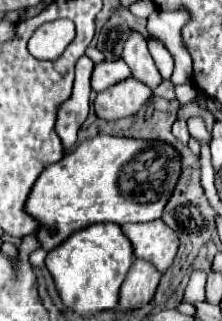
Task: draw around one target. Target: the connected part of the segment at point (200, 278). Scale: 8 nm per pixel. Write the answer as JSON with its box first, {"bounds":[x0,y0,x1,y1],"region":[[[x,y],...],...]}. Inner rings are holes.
{"bounds":[183,269,205,303],"region":[[[195,269],[191,273],[191,279],[189,279],[189,285],[185,289],[185,297],[183,301],[185,303],[197,303],[197,301],[203,301],[205,299],[205,273]]]}

